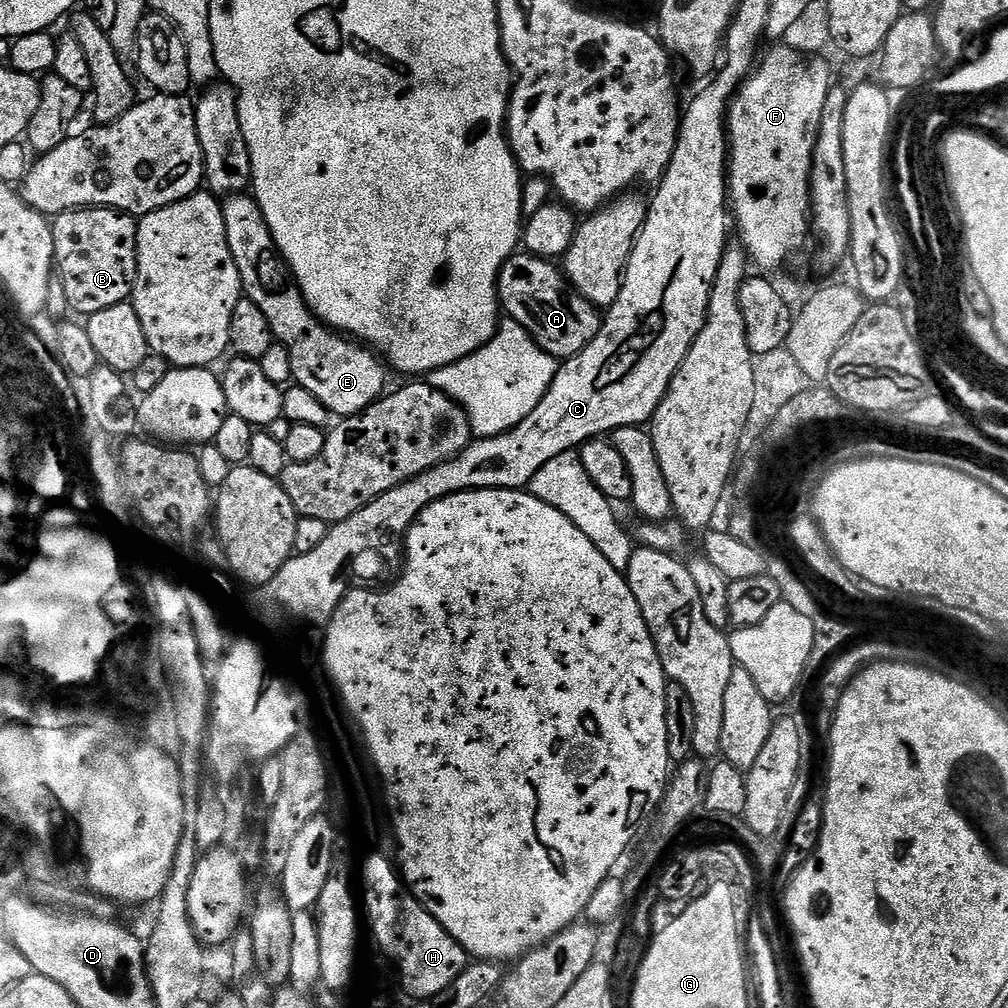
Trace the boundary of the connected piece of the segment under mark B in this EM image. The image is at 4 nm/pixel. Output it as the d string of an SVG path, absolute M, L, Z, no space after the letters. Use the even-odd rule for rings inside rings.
M81 207L57 215L51 226L56 251L54 268L61 276L73 313L91 314L131 297L136 282L137 217L115 207Z

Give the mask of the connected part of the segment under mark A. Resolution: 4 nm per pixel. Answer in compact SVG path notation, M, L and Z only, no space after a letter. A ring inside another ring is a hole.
M527 250L517 251L504 263L504 268L500 271L500 303L503 311L527 328L547 352L557 358L567 358L579 354L595 338L602 323L602 312L587 297L581 296L563 271L552 264L555 263L551 259L534 256Z

